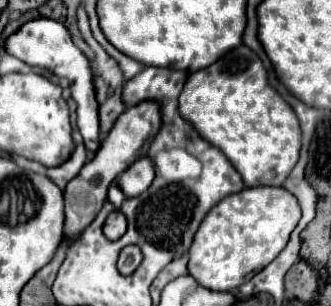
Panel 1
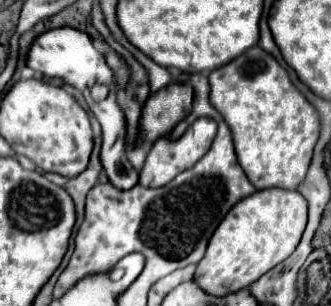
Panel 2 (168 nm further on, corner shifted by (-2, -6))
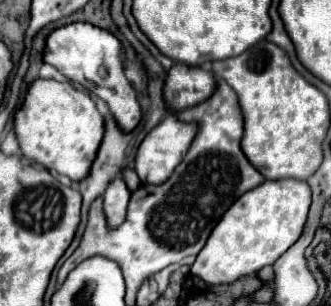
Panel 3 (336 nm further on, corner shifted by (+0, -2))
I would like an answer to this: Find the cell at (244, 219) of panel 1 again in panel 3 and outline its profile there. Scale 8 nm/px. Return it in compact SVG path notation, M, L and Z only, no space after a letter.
M285 178L265 180L261 186L245 192L229 212L221 218L221 224L213 228L205 248L197 254L191 274L207 284L231 284L239 278L259 272L263 266L271 266L285 250L289 250L301 236L311 204L311 190L307 182Z

